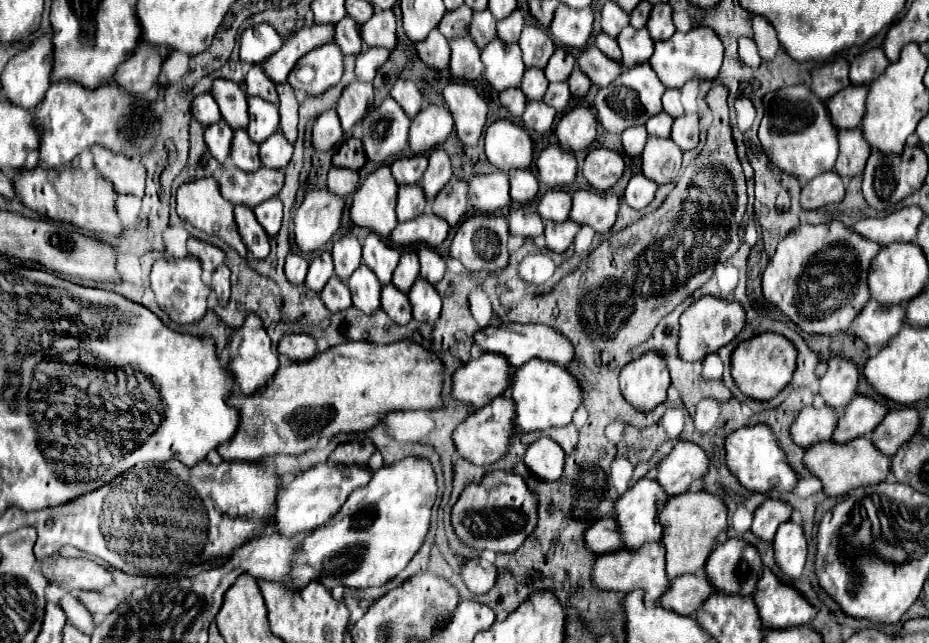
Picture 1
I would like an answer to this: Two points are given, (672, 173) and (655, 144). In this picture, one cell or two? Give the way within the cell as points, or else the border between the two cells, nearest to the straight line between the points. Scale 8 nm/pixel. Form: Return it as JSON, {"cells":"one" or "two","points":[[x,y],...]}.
{"cells":"one","points":[[671,152]]}

